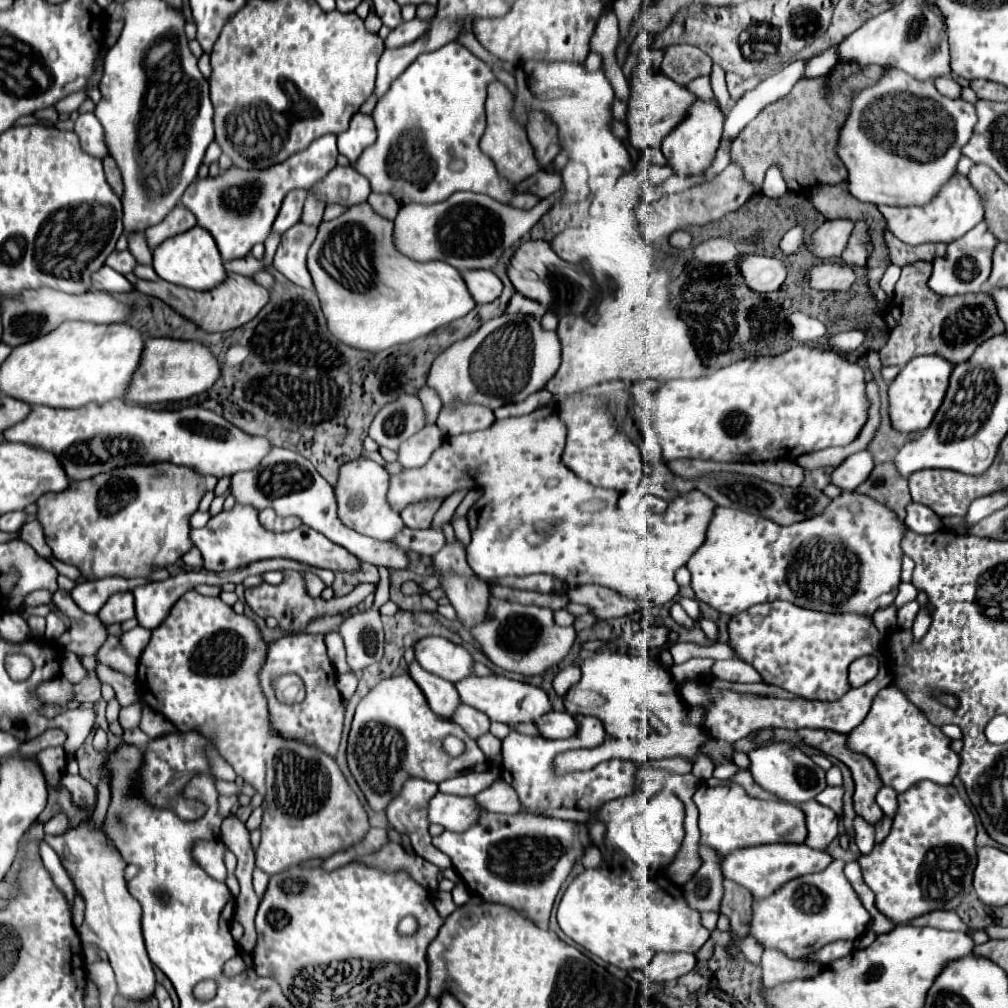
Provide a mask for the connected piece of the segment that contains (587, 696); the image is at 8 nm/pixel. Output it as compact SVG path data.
M596 651L592 657L586 657L580 663L580 671L582 671L582 679L568 689L566 697L564 697L564 707L570 715L592 715L598 717L610 739L596 747L596 749L578 749L578 751L564 751L560 755L556 755L554 759L554 771L558 775L566 775L566 773L574 773L574 771L586 771L592 769L594 765L608 761L608 759L630 759L630 761L652 761L652 759L662 759L662 757L676 757L676 755L684 755L690 761L694 761L696 753L708 755L714 763L720 763L722 759L732 761L732 745L712 739L708 735L708 731L704 731L704 727L690 727L684 723L686 719L686 703L680 703L680 697L676 695L674 687L672 687L672 677L668 671L662 669L660 663L648 659L648 657L640 657L640 655L622 655L622 653L610 653L610 651Z

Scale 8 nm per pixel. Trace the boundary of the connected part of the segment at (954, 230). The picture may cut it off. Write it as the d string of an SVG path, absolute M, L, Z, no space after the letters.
M954 175L940 193L922 207L878 207L888 223L888 231L892 231L898 239L908 245L922 245L922 243L952 243L966 235L974 225L984 221L984 199L972 187L968 177Z

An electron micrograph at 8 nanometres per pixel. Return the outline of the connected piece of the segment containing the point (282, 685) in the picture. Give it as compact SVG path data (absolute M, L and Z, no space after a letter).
M282 675L274 681L276 697L284 703L300 703L304 699L304 683L298 675Z

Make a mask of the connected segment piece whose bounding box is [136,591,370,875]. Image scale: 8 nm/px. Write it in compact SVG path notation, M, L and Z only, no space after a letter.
M188 591L174 603L168 617L152 629L150 643L140 655L136 687L140 701L172 721L180 731L198 731L210 739L220 755L234 767L236 775L264 795L264 821L260 825L262 841L256 849L256 867L268 875L274 875L302 861L326 859L340 849L356 845L358 835L362 841L370 825L362 803L346 783L336 761L322 753L320 747L302 743L302 739L284 737L272 727L268 703L262 695L258 679L266 653L268 643L262 639L258 625L250 617L234 613L234 609L220 597L204 597L196 591Z

